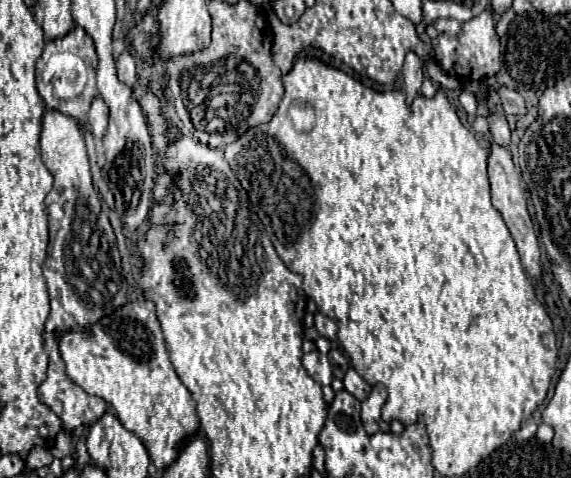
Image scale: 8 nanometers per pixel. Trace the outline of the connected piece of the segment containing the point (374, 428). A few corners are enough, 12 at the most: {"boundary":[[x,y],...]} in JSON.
{"boundary":[[373,386],[361,404],[367,434],[379,432],[381,408],[387,400],[383,386]]}

